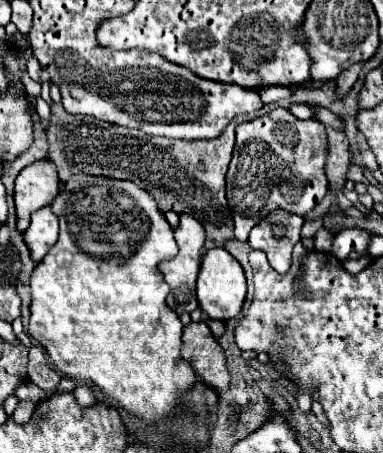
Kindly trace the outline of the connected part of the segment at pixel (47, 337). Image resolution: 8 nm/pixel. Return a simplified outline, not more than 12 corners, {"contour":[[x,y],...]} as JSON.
{"contour":[[70,177],[28,335],[148,427],[196,381],[134,181]]}

